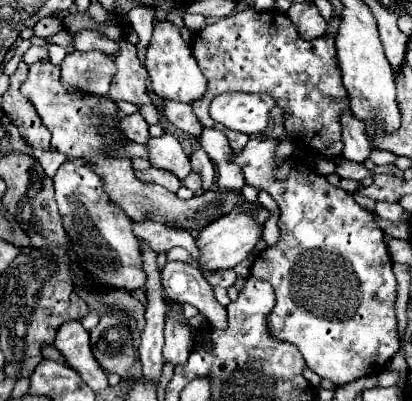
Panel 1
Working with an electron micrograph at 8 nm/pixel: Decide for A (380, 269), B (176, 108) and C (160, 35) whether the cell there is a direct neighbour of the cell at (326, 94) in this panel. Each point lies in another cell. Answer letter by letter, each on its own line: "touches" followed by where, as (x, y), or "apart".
A: touches (242, 148)
B: touches (196, 116)
C: touches (201, 72)

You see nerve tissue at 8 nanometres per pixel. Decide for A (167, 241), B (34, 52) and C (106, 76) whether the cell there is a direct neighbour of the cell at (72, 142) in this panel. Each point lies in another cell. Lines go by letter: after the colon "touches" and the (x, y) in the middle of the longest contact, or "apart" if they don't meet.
A: touches (163, 224)
B: touches (37, 61)
C: touches (77, 87)

